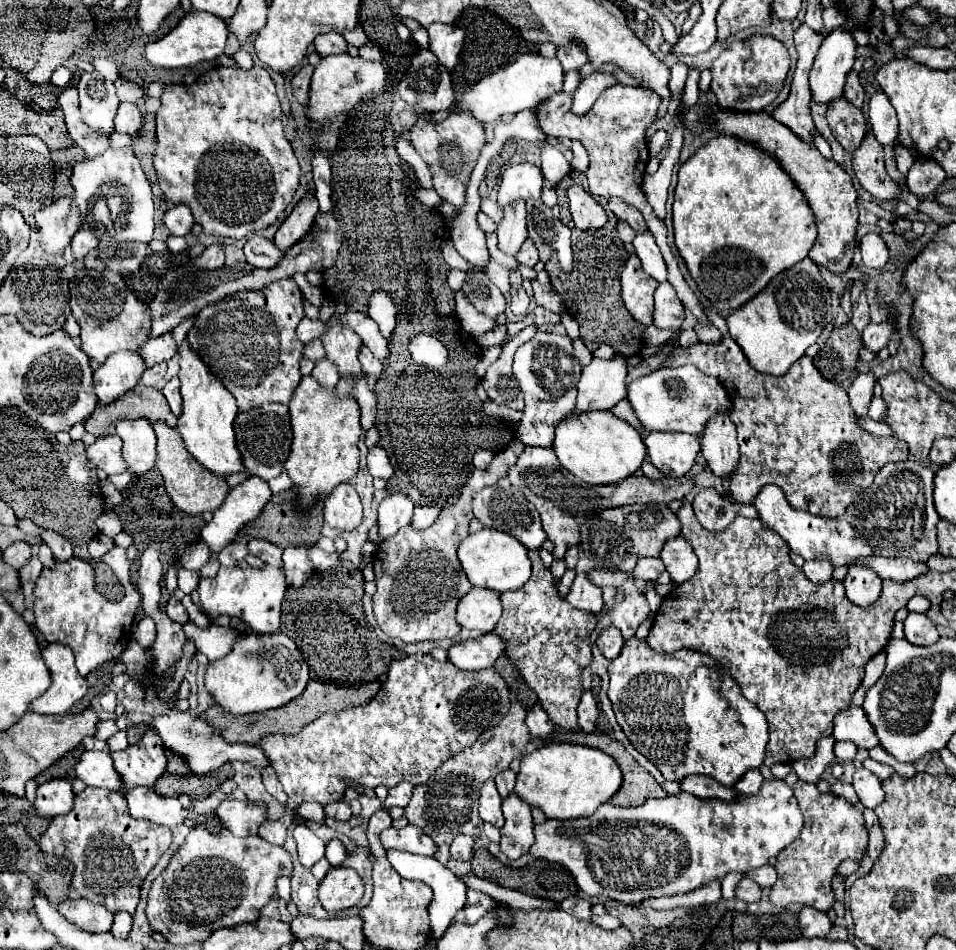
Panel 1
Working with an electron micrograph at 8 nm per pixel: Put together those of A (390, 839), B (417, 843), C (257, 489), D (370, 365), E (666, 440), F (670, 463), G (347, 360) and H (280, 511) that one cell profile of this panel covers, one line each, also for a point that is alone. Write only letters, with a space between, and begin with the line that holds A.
A B
C
D
E F
G
H

